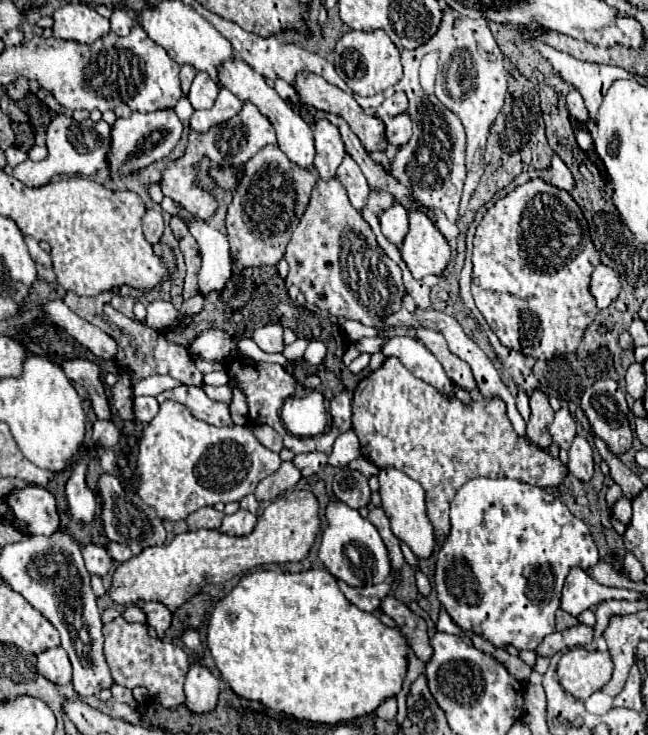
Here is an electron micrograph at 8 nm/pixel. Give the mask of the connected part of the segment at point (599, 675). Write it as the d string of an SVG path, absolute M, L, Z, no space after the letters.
M572 649L562 655L556 675L566 693L574 699L586 701L610 681L612 671L614 661L610 659L610 651Z

